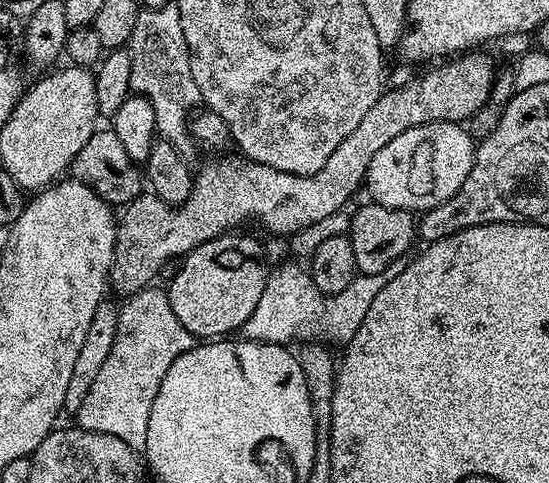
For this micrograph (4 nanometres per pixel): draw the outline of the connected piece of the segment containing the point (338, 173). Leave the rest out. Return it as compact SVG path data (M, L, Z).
M472 51L439 65L442 66L424 74L419 81L410 81L407 85L398 85L395 89L387 88L383 91L380 99L372 103L372 111L368 111L368 115L360 119L356 131L352 131L352 135L348 135L348 139L344 139L344 143L340 143L340 147L332 151L328 163L324 163L324 167L320 167L320 171L312 175L301 177L276 171L276 167L247 161L245 157L238 155L235 156L235 161L222 161L219 165L210 161L199 173L197 170L194 186L183 205L169 205L160 200L153 191L143 191L139 197L124 206L116 221L118 230L114 244L114 265L110 268L108 278L113 292L115 289L121 295L139 293L153 282L150 280L169 263L170 257L181 259L196 247L200 247L200 243L208 243L208 239L223 237L239 227L246 227L249 221L259 221L270 235L291 235L290 233L298 233L317 221L326 221L337 209L344 208L349 203L350 196L360 189L376 151L380 151L384 143L392 143L396 135L433 121L469 122L472 114L480 111L480 107L484 107L495 92L493 59L485 57L482 51Z

